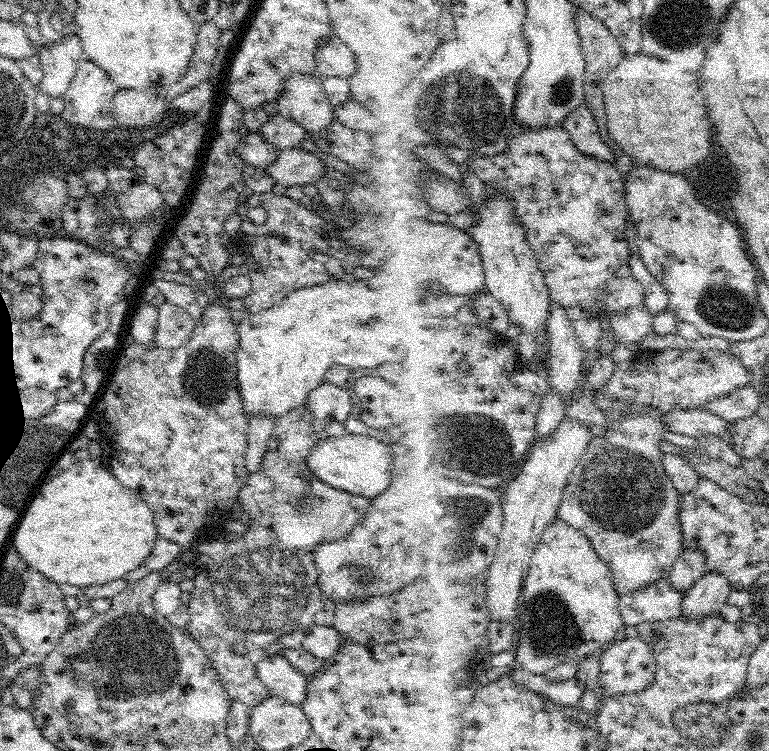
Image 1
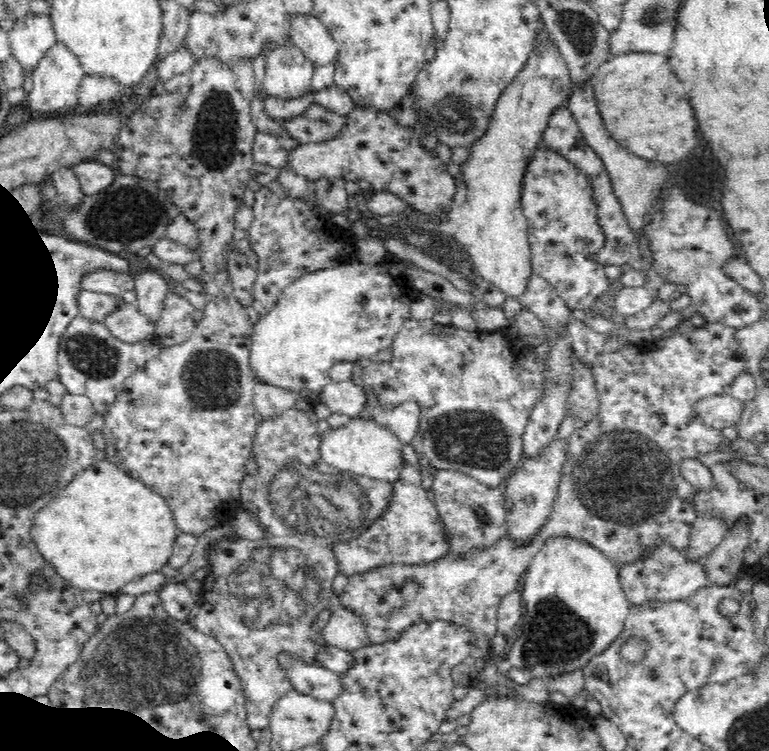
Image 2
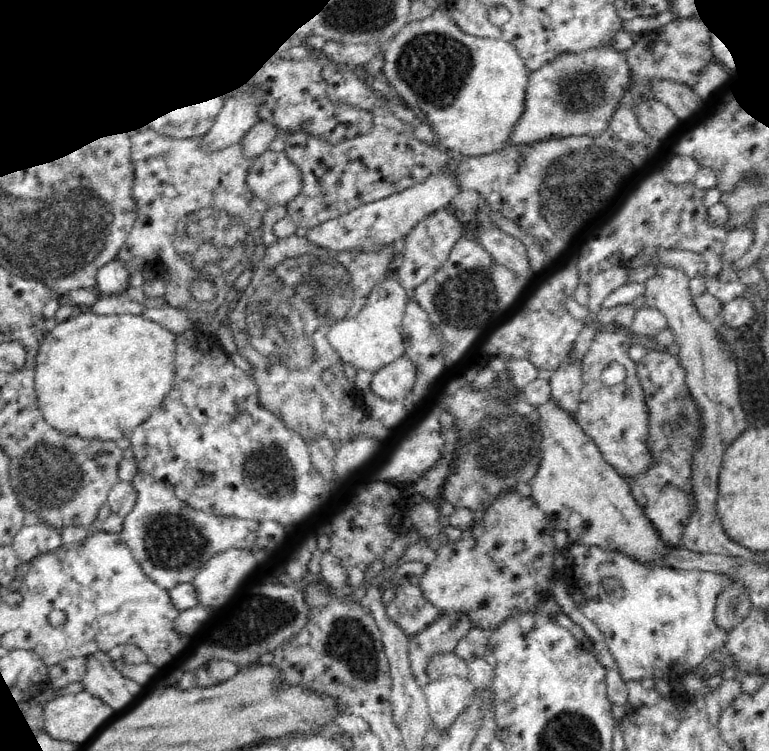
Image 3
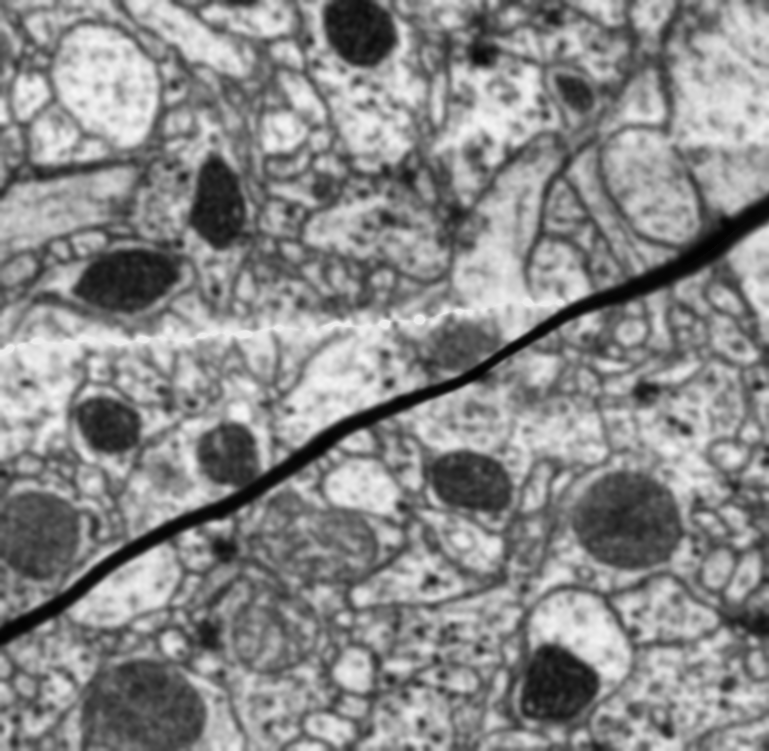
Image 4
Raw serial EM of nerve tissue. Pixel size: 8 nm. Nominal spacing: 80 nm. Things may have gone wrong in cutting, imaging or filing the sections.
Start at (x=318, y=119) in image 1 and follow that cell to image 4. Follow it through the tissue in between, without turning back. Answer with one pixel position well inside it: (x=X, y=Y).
(x=282, y=133)

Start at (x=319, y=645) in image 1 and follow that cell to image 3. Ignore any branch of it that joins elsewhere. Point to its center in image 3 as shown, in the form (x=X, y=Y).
(x=275, y=179)

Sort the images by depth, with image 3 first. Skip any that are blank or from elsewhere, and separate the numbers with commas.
3, 4, 2, 1

